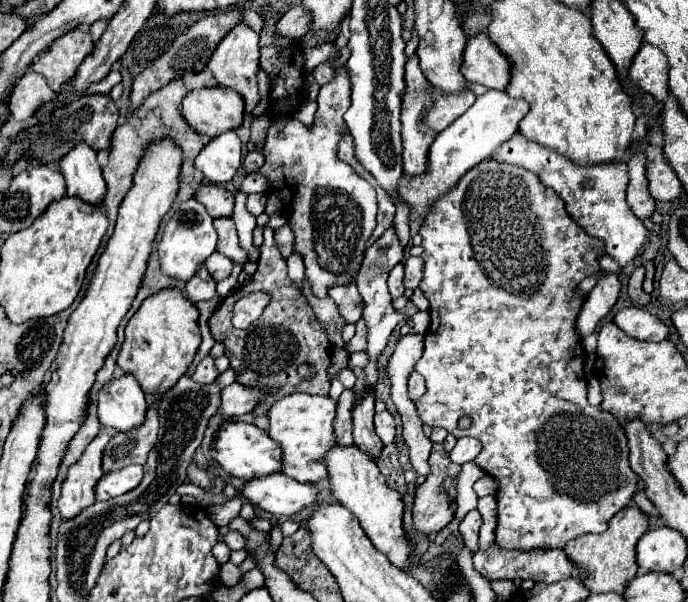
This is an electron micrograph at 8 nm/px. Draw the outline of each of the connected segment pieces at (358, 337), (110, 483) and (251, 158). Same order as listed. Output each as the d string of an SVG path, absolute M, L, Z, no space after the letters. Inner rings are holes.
M360 319L356 323L356 333L354 337L346 344L345 349L351 355L355 352L365 351L367 348L366 342L366 326L365 321Z
M130 465L116 471L106 471L96 483L96 501L108 501L112 497L124 495L142 481L142 467Z
M250 151L250 153L244 157L244 169L246 169L246 173L256 171L262 163L264 163L264 157L262 157L260 151Z

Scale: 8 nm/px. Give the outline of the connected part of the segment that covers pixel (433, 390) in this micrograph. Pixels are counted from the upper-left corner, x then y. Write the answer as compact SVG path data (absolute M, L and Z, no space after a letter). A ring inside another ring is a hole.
M486 159L480 165L472 167L458 181L458 185L436 203L436 207L420 227L420 237L424 247L424 253L420 255L424 261L424 277L420 281L420 289L430 303L430 316L434 323L426 331L424 353L420 361L414 365L414 371L418 371L426 379L426 389L428 389L426 395L418 399L416 409L422 423L430 427L444 427L454 437L464 437L464 435L476 437L482 443L482 451L474 459L474 463L480 469L484 469L490 477L494 477L498 483L496 545L502 549L520 549L520 551L564 549L564 545L576 537L606 531L608 521L618 511L622 511L634 497L638 477L628 465L628 443L622 425L614 419L614 415L610 415L602 407L590 405L586 399L586 377L582 375L582 341L574 331L576 315L580 311L580 305L584 303L584 299L576 293L576 285L584 277L600 271L596 259L604 255L602 241L586 235L586 231L582 231L582 227L578 227L566 213L562 199L558 199L554 191L544 187L534 173L510 163L498 163L494 159ZM462 415L468 415L472 419L472 425L468 429L458 427L458 419Z

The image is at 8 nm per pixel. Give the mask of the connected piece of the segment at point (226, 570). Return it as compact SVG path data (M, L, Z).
M228 561L228 563L224 563L224 565L222 565L220 579L222 579L224 583L228 583L228 585L238 583L238 581L240 581L240 577L242 577L242 573L238 571L238 567L236 567L232 561Z

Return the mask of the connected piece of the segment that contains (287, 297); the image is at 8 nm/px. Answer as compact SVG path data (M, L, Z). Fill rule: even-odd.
M264 229L264 243L260 247L260 259L258 269L252 275L250 283L236 289L232 295L224 297L220 305L216 307L214 315L208 321L212 337L224 345L224 357L230 359L230 367L236 373L236 381L244 387L252 389L264 389L264 399L254 407L254 415L266 415L274 401L282 399L284 395L296 393L296 391L308 391L312 395L326 397L330 391L330 379L328 379L328 367L330 367L330 343L326 337L326 329L316 319L312 307L306 303L306 299L300 295L296 285L286 275L286 261L282 259L276 243L274 243L274 231ZM248 291L264 291L270 297L270 303L266 305L264 313L248 327L248 329L236 329L232 325L232 311L234 301L242 299ZM308 361L314 365L314 379L302 381L296 373L296 367Z

